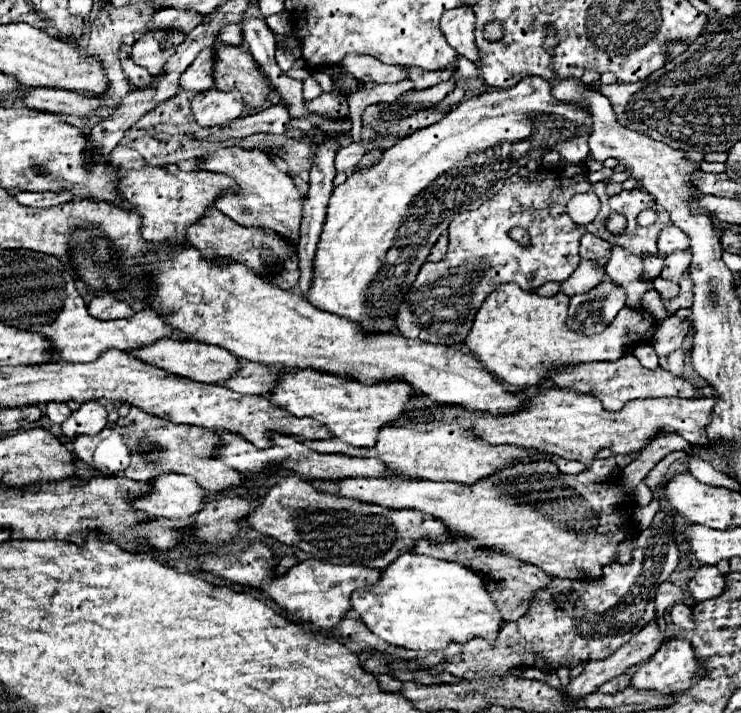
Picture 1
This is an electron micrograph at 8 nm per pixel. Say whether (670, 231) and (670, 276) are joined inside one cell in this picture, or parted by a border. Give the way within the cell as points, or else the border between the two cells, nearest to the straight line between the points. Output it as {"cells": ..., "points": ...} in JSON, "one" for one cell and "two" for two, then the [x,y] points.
{"cells":"two","points":[[666,257],[669,254],[672,254],[673,252],[685,251],[689,249]]}

